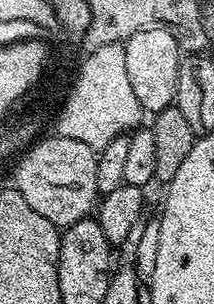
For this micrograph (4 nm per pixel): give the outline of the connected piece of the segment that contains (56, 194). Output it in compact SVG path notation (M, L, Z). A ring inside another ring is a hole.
M47 140L38 146L23 162L19 182L26 198L34 207L46 214L47 218L52 218L55 222L66 222L69 226L87 217L100 198L90 151L86 146L78 145L78 142Z

